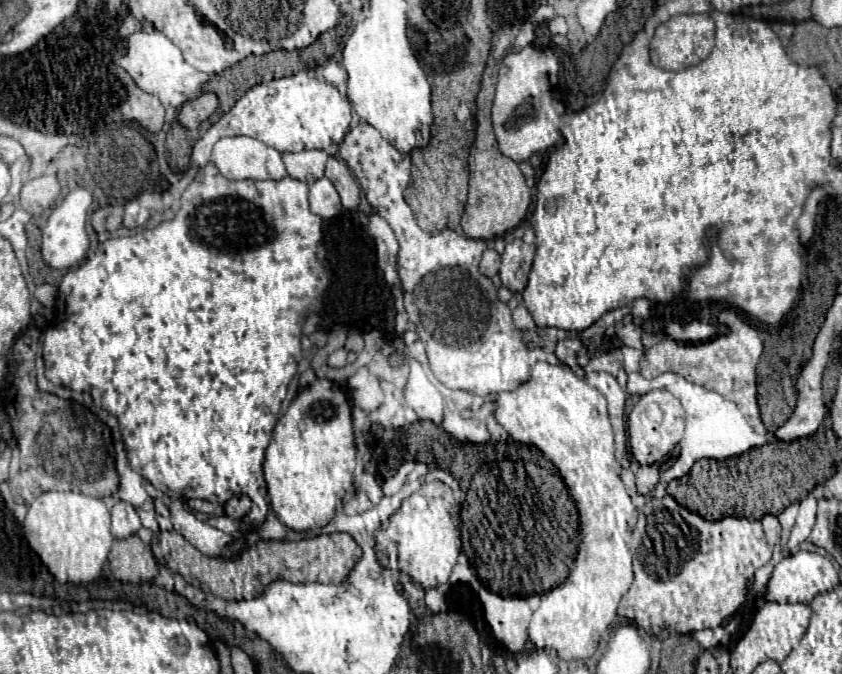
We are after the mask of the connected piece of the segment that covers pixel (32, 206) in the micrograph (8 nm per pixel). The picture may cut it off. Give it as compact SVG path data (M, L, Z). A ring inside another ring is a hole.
M53 174L37 176L23 184L21 206L29 214L43 214L55 204L55 200L59 198L59 192L61 192L61 186Z

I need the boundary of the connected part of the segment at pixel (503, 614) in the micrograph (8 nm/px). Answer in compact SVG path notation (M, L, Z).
M481 590L479 598L483 602L485 620L489 622L495 638L507 646L511 652L521 652L527 642L527 626L531 618L531 608L525 598L510 596L501 598L489 590Z

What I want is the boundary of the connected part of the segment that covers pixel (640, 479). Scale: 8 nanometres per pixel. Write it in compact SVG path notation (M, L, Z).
M639 470L637 472L637 490L639 490L639 494L645 494L645 496L651 494L657 480L659 480L657 470Z

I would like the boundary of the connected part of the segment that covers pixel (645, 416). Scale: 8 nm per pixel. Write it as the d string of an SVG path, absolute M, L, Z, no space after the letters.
M653 390L641 396L641 400L635 404L627 418L627 430L629 430L629 446L631 454L639 464L655 464L663 456L667 456L683 438L685 430L685 410L681 402L669 394L667 390Z

